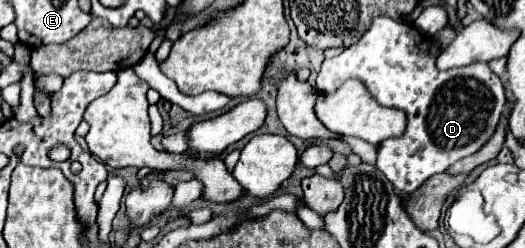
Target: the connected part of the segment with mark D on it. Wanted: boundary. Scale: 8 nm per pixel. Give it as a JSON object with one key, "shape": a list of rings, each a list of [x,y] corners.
{"shape":[[[387,16],[373,20],[371,28],[361,36],[359,42],[345,48],[339,56],[325,60],[319,74],[317,74],[317,90],[323,94],[333,94],[345,80],[361,80],[369,94],[388,108],[399,108],[407,114],[407,130],[405,136],[385,140],[377,146],[377,168],[393,182],[393,186],[409,198],[413,190],[417,190],[425,180],[429,180],[435,174],[445,172],[449,166],[453,166],[457,160],[463,160],[477,150],[481,150],[489,138],[495,134],[497,124],[501,120],[503,108],[507,104],[505,100],[505,88],[497,74],[491,72],[487,64],[469,64],[463,68],[453,68],[447,72],[441,72],[433,66],[433,58],[427,54],[427,48],[431,46],[431,38],[425,34],[419,34],[417,28],[399,24]]]}

